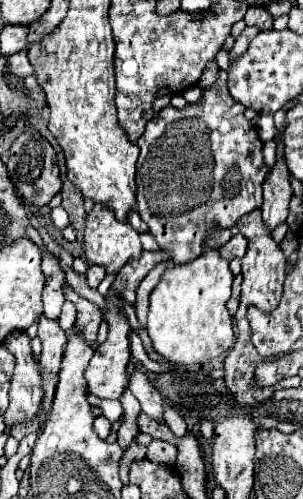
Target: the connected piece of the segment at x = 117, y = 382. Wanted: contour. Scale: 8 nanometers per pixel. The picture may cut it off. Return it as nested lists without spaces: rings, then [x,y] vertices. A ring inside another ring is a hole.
[[[110,290],[106,294],[106,312],[104,312],[104,320],[108,322],[108,338],[104,344],[100,344],[86,368],[86,382],[88,382],[88,388],[94,396],[98,398],[112,398],[112,400],[120,400],[120,396],[124,394],[124,390],[128,388],[128,364],[130,364],[130,340],[128,340],[128,334],[130,334],[130,324],[128,324],[128,318],[124,314],[124,298]]]

